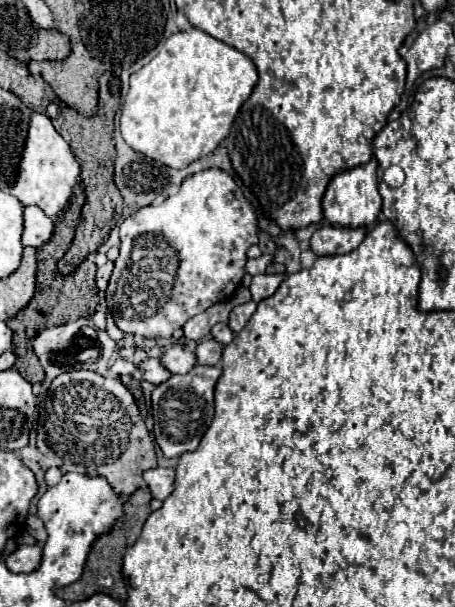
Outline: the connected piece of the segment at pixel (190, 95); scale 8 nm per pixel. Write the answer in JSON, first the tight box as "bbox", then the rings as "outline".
{"bbox":[120,29,258,169],"outline":[[[200,29],[174,33],[148,65],[130,75],[130,91],[120,113],[122,137],[134,151],[162,161],[172,169],[184,169],[192,161],[212,153],[226,139],[240,105],[250,97],[256,81],[258,71],[252,59],[242,51],[236,51]]]}

